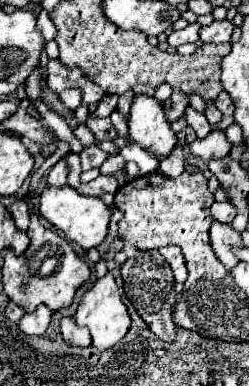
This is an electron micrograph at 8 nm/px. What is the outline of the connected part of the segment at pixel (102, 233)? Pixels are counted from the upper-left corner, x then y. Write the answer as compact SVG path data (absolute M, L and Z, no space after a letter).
M48 186L40 196L40 216L48 224L58 228L62 234L66 234L68 240L76 242L84 252L88 252L90 248L96 248L106 240L112 210L100 198L82 196L70 186L64 186L64 188L50 188Z

